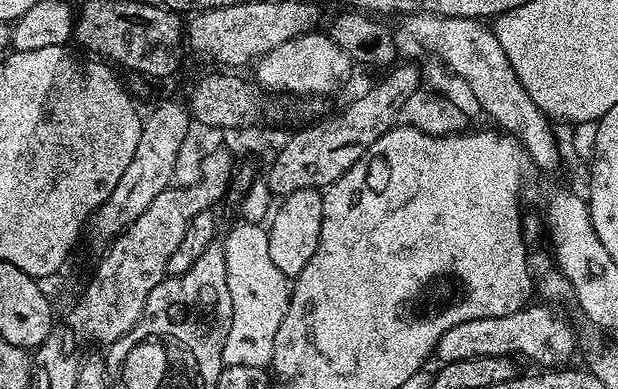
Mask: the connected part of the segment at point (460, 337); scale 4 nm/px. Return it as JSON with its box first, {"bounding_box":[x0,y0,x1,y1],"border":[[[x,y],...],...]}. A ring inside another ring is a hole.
{"bounding_box":[436,305,574,369],"border":[[[527,305],[522,308],[521,311],[513,311],[512,313],[508,313],[504,317],[480,317],[476,321],[464,321],[460,325],[452,325],[452,329],[448,329],[448,333],[444,333],[444,337],[440,337],[440,341],[438,342],[438,350],[436,352],[436,359],[439,364],[445,364],[450,362],[456,362],[461,360],[467,360],[468,358],[474,357],[504,357],[511,356],[517,357],[519,360],[522,359],[531,359],[534,363],[539,363],[539,368],[542,369],[558,369],[563,365],[569,364],[566,363],[570,358],[574,355],[574,331],[569,327],[568,324],[565,323],[564,320],[561,319],[560,316],[557,315],[555,308],[550,305],[542,305],[546,307],[534,307],[535,305]]]}

